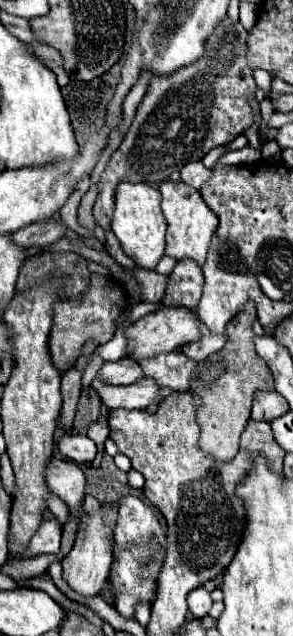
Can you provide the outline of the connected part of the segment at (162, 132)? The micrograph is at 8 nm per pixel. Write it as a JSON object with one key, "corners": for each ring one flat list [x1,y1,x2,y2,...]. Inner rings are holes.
{"corners":[[228,16,210,34,200,60,186,64,170,76,158,76,150,82,136,118,124,136,120,148,112,154,100,182,92,216,104,230,110,228,114,192,120,182,154,182,168,180,174,170,184,164,202,160,212,148,228,144,252,124,252,108,246,100,248,92,256,92,252,70,246,62,248,30]]}

